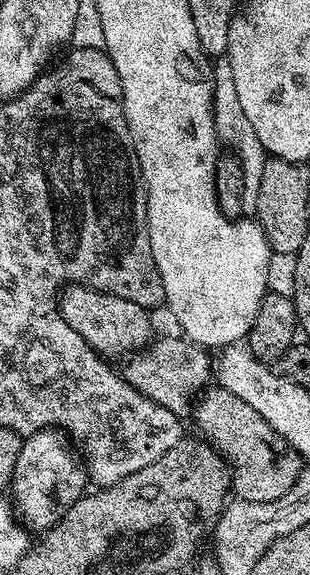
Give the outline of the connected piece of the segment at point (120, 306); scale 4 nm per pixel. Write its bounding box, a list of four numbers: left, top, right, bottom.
[58,285,153,356]

